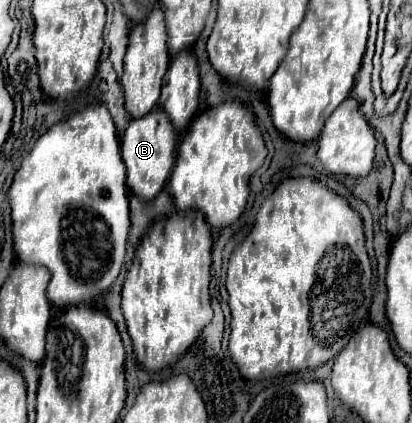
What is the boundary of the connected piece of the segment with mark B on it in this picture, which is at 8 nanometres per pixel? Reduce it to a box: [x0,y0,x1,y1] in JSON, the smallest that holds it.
[121,106,177,200]

